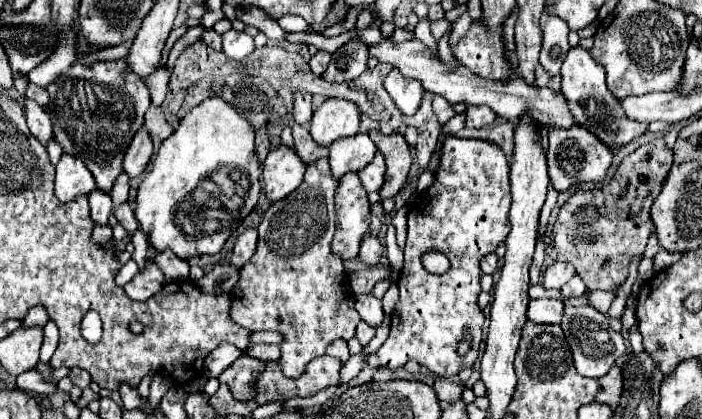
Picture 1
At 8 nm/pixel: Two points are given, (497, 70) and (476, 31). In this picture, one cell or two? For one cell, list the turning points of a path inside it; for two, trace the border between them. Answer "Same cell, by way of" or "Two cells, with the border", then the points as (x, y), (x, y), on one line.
Same cell, by way of (495, 57)

